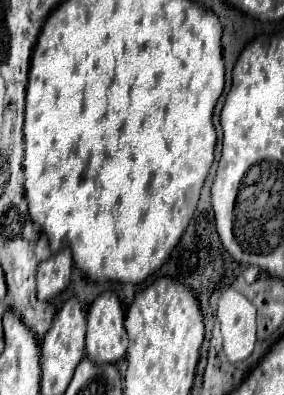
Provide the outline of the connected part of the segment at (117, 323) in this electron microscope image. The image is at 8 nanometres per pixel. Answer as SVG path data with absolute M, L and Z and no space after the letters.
M102 292L88 310L88 332L86 332L86 356L92 362L116 364L128 346L124 330L124 310L116 292Z

